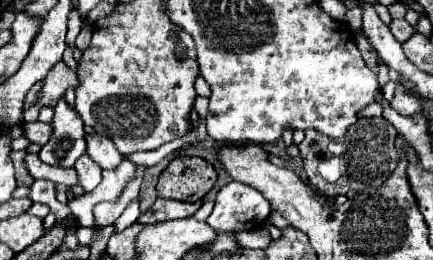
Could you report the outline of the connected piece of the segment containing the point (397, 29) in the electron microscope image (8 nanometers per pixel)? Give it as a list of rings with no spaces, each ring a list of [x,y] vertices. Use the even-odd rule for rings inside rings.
[[[394,19],[390,23],[390,31],[392,31],[392,35],[396,37],[398,43],[406,43],[414,35],[414,29],[406,19]]]

